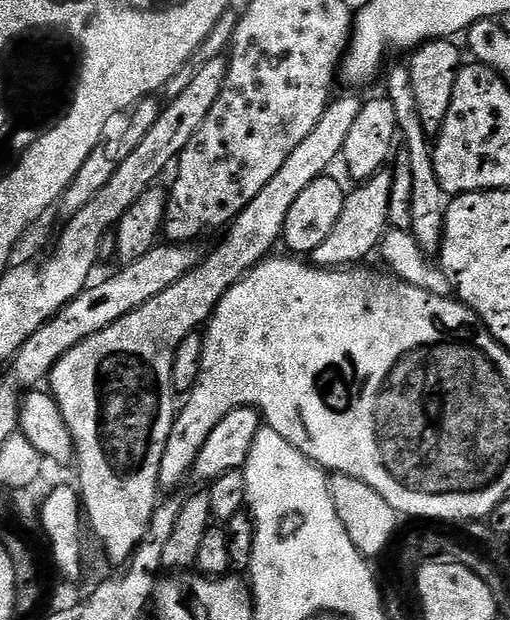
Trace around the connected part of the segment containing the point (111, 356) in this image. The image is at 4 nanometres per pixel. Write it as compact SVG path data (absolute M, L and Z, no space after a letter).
M333 96L328 102L322 119L290 151L286 163L254 195L254 199L236 217L231 225L227 226L220 246L212 254L205 256L199 265L196 265L174 287L166 287L162 295L150 299L142 307L130 311L122 319L118 319L110 327L90 335L78 347L66 351L58 359L58 363L50 374L50 392L55 397L58 407L62 411L64 421L72 432L74 442L74 465L80 468L80 485L78 492L84 506L87 524L100 536L104 544L104 553L117 567L123 567L134 555L134 551L142 543L142 535L146 535L146 527L150 527L150 519L154 515L158 498L162 493L160 483L160 468L162 455L166 451L166 439L170 439L170 431L174 419L178 415L178 394L172 388L172 372L174 371L174 355L178 343L186 339L186 335L197 332L211 318L216 305L226 295L234 283L238 283L249 271L273 252L277 244L281 244L284 236L286 215L290 215L290 207L294 207L294 199L314 183L314 179L325 176L332 164L341 160L346 138L362 111L364 101L356 97Z

